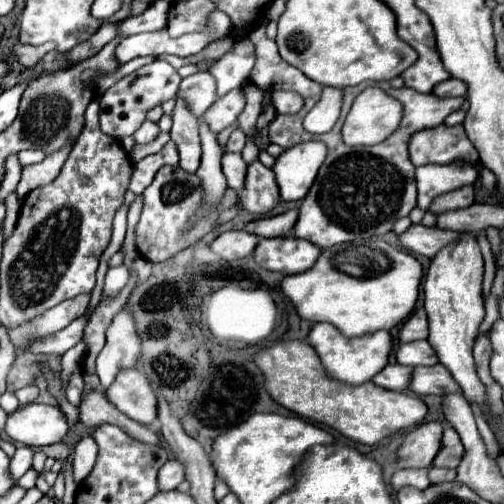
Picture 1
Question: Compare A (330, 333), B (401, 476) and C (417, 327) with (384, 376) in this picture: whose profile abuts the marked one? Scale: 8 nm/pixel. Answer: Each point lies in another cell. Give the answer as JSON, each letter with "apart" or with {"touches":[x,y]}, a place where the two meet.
{"A":{"touches":[379,371]},"B":"apart","C":"apart"}

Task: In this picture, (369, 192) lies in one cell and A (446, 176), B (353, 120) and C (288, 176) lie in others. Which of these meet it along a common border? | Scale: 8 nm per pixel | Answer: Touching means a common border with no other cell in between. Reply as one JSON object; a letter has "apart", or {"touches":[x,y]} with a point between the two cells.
{"A":{"touches":[416,186]},"B":{"touches":[387,136]},"C":{"touches":[320,167]}}

